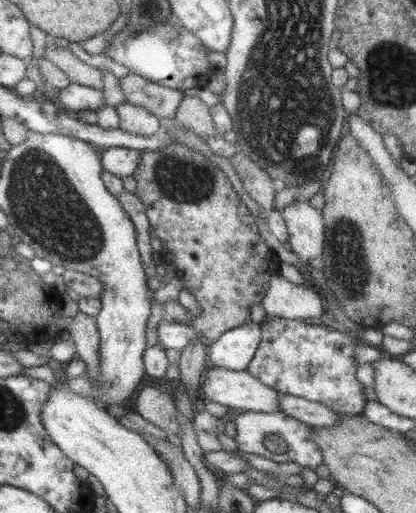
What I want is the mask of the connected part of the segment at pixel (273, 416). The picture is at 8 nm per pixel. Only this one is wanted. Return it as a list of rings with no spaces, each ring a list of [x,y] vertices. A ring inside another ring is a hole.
[[[242,410],[241,413],[233,417],[232,421],[235,427],[235,436],[233,439],[237,444],[237,450],[258,454],[278,463],[295,462],[301,468],[310,468],[311,470],[315,470],[322,463],[322,454],[310,439],[312,427],[283,414],[281,411],[255,412]],[[271,434],[277,434],[279,438],[283,438],[283,442],[287,444],[286,452],[275,454],[265,448],[265,438],[271,436]]]

